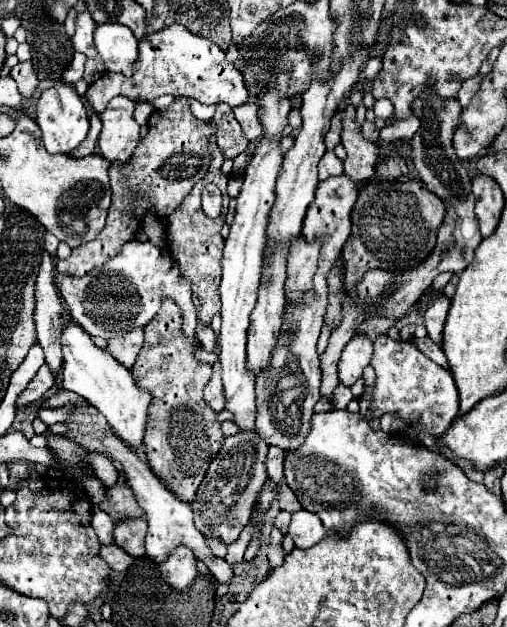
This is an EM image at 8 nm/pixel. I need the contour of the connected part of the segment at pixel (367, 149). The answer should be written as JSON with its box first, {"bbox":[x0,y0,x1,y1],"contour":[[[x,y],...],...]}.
{"bbox":[342,102,378,182],"contour":[[[348,102],[344,110],[346,110],[346,120],[344,120],[344,132],[342,132],[342,146],[348,152],[344,162],[344,174],[348,174],[356,182],[364,182],[374,174],[378,150],[372,142],[362,140],[362,134],[354,124],[356,108]]]}

